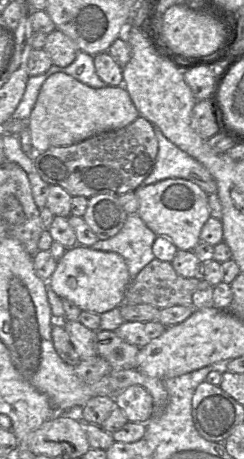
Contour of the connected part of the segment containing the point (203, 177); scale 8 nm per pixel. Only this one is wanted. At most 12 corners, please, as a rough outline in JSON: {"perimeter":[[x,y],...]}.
{"perimeter":[[156,125],[158,154],[141,186],[179,178],[208,195],[215,179],[202,164],[169,141]]}

